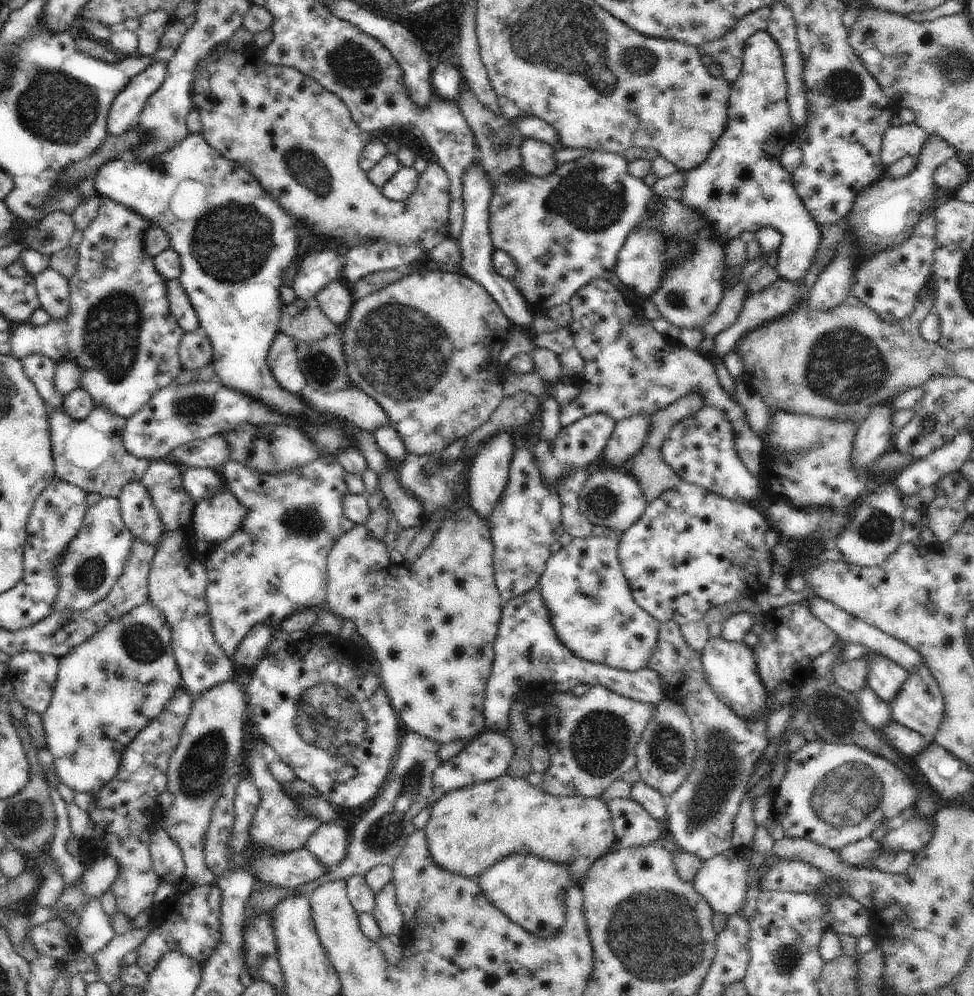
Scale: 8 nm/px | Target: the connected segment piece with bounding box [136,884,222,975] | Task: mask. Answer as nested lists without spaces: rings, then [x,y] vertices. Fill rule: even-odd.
[[[200,885],[199,887],[192,887],[186,894],[176,895],[174,894],[169,899],[166,899],[163,903],[164,910],[158,918],[158,922],[154,924],[148,934],[148,938],[142,942],[142,944],[136,949],[138,952],[137,965],[140,966],[142,970],[147,975],[153,974],[154,969],[158,966],[160,958],[164,956],[166,952],[179,951],[188,956],[192,956],[194,960],[198,960],[200,965],[206,964],[208,956],[214,952],[222,934],[220,934],[220,904],[222,904],[222,890],[218,885]]]

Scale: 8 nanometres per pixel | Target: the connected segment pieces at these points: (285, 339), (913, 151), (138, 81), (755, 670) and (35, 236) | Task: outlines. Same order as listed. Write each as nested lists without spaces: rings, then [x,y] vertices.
[[[279,331],[272,340],[267,358],[268,366],[278,384],[292,394],[302,394],[308,385],[306,376],[298,366],[297,343],[297,340]]]
[[[905,124],[896,128],[891,126],[884,134],[881,146],[882,164],[887,168],[905,156],[918,157],[929,137],[926,130],[916,124]]]
[[[158,60],[139,72],[116,96],[107,116],[108,136],[122,136],[136,125],[146,100],[162,86],[168,76],[168,62]]]
[[[722,636],[710,637],[703,648],[702,666],[708,684],[712,686],[714,694],[732,708],[732,712],[744,720],[758,720],[764,716],[767,698],[766,688],[762,684],[758,665],[758,653],[746,646],[744,641],[728,642]]]
[[[64,211],[53,212],[31,230],[30,247],[50,257],[69,245],[75,230],[71,214],[66,214]]]

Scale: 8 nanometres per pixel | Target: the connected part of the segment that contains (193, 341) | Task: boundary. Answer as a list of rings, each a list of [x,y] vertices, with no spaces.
[[[185,332],[178,349],[180,362],[184,371],[196,372],[210,364],[213,346],[209,338],[204,338],[198,332]]]

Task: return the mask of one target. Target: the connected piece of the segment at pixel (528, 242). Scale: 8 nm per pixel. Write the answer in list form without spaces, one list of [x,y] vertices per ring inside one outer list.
[[[593,151],[586,156],[582,156],[577,160],[570,161],[559,165],[548,178],[538,178],[532,174],[525,172],[519,175],[508,174],[500,178],[498,188],[492,194],[490,208],[488,208],[488,228],[490,229],[490,238],[492,239],[495,250],[501,250],[510,254],[514,260],[514,266],[518,268],[519,274],[514,276],[512,282],[515,287],[519,289],[520,294],[526,299],[531,311],[535,314],[542,314],[546,311],[560,306],[561,304],[569,304],[570,299],[580,288],[590,284],[592,280],[604,279],[609,280],[610,276],[616,272],[616,262],[618,262],[618,254],[622,250],[622,246],[628,238],[628,234],[640,224],[642,216],[648,216],[651,210],[658,205],[658,200],[653,188],[650,188],[644,180],[636,178],[631,175],[628,170],[629,162],[622,156],[616,153],[601,153],[600,151]]]

